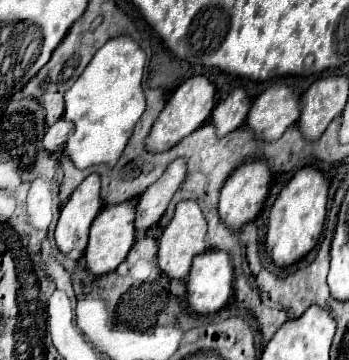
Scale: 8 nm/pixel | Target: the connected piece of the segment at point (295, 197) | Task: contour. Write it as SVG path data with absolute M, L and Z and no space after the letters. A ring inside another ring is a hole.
M312 166L298 170L294 178L282 188L280 196L276 198L270 210L266 230L266 246L276 266L286 268L294 264L318 244L326 220L326 204L328 204L328 182L324 180L322 172L318 172Z

